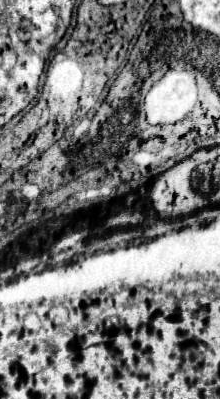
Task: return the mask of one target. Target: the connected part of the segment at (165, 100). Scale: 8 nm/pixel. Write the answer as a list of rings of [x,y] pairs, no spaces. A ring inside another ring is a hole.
[[[171,69],[167,71],[147,93],[145,113],[151,125],[177,123],[197,103],[195,77],[189,71]]]

